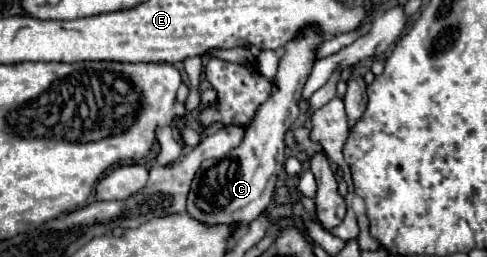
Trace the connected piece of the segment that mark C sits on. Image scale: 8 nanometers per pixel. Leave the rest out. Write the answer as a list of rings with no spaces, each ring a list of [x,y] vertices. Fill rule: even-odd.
[[[310,26],[310,28],[304,28],[294,40],[290,40],[284,46],[286,52],[278,64],[278,74],[276,74],[278,90],[274,90],[270,100],[258,108],[256,116],[252,118],[252,122],[246,128],[246,136],[238,148],[230,150],[224,158],[210,158],[210,160],[202,162],[202,168],[196,174],[192,188],[190,188],[190,194],[188,194],[188,214],[190,216],[194,216],[196,220],[200,220],[204,224],[236,224],[238,230],[242,230],[268,208],[268,204],[272,202],[272,194],[276,190],[276,178],[278,178],[278,174],[284,166],[284,160],[286,160],[284,158],[284,134],[300,114],[298,96],[300,96],[302,86],[310,74],[310,68],[314,64],[314,50],[320,42],[322,42],[322,36],[320,36],[318,28]]]

